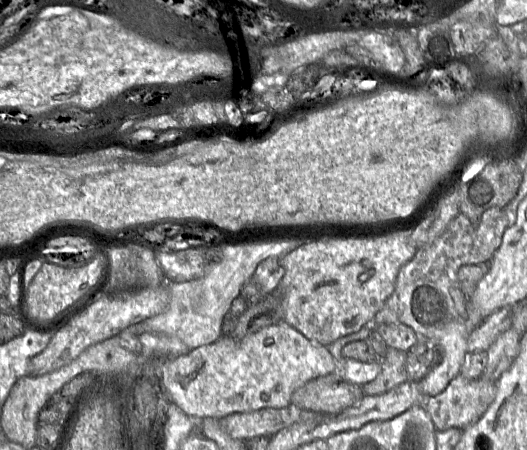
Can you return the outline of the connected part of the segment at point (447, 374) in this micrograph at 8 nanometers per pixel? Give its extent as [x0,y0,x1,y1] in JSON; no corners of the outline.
[419,320,477,398]

